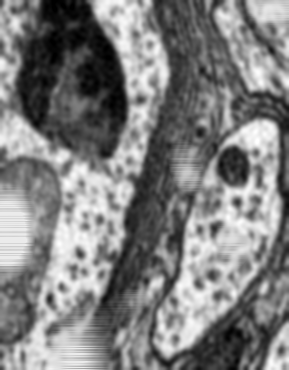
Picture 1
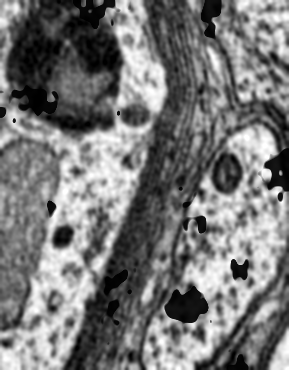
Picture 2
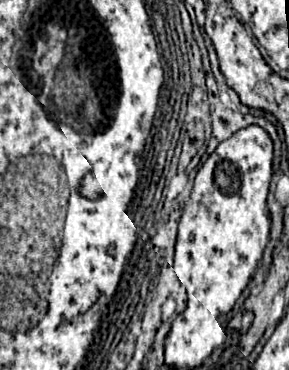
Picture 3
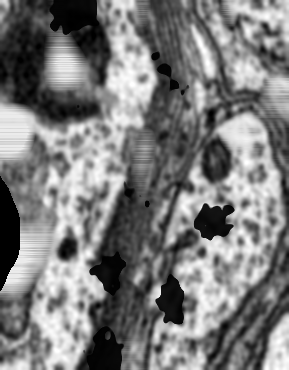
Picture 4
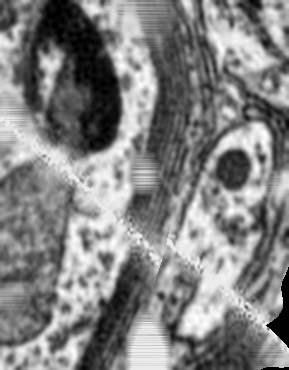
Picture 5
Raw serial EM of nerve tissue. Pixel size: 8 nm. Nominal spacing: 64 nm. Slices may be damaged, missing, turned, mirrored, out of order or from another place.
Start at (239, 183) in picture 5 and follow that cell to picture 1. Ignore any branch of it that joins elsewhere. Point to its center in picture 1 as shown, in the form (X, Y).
(238, 213)

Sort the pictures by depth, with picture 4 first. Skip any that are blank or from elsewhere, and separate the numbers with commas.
4, 2, 1, 3, 5

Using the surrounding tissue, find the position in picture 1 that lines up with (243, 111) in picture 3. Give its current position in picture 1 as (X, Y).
(252, 103)

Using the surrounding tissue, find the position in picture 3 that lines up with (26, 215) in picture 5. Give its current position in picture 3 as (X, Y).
(29, 205)

